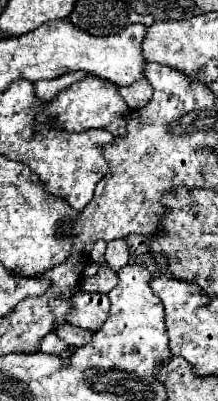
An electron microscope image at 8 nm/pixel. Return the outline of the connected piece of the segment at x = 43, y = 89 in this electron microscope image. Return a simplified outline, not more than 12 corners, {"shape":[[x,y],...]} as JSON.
{"shape":[[84,71],[60,75],[58,79],[34,85],[44,101],[52,101],[60,91],[86,77]]}

